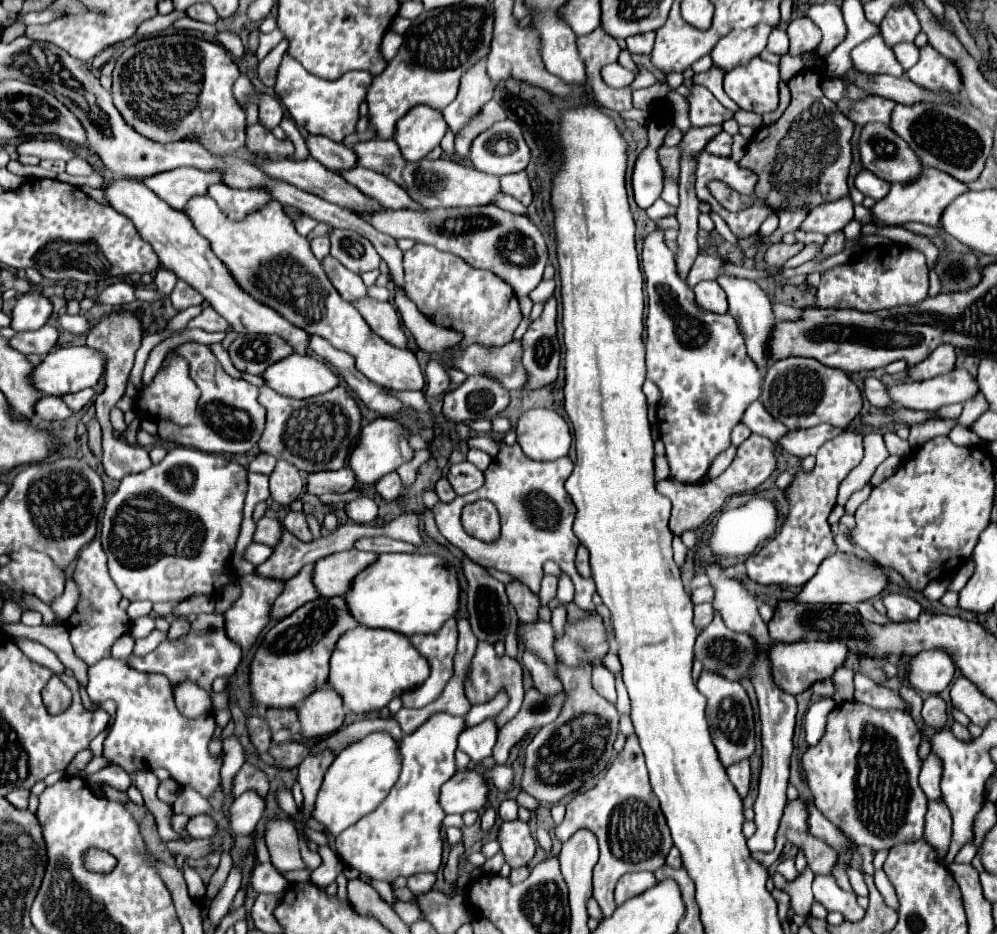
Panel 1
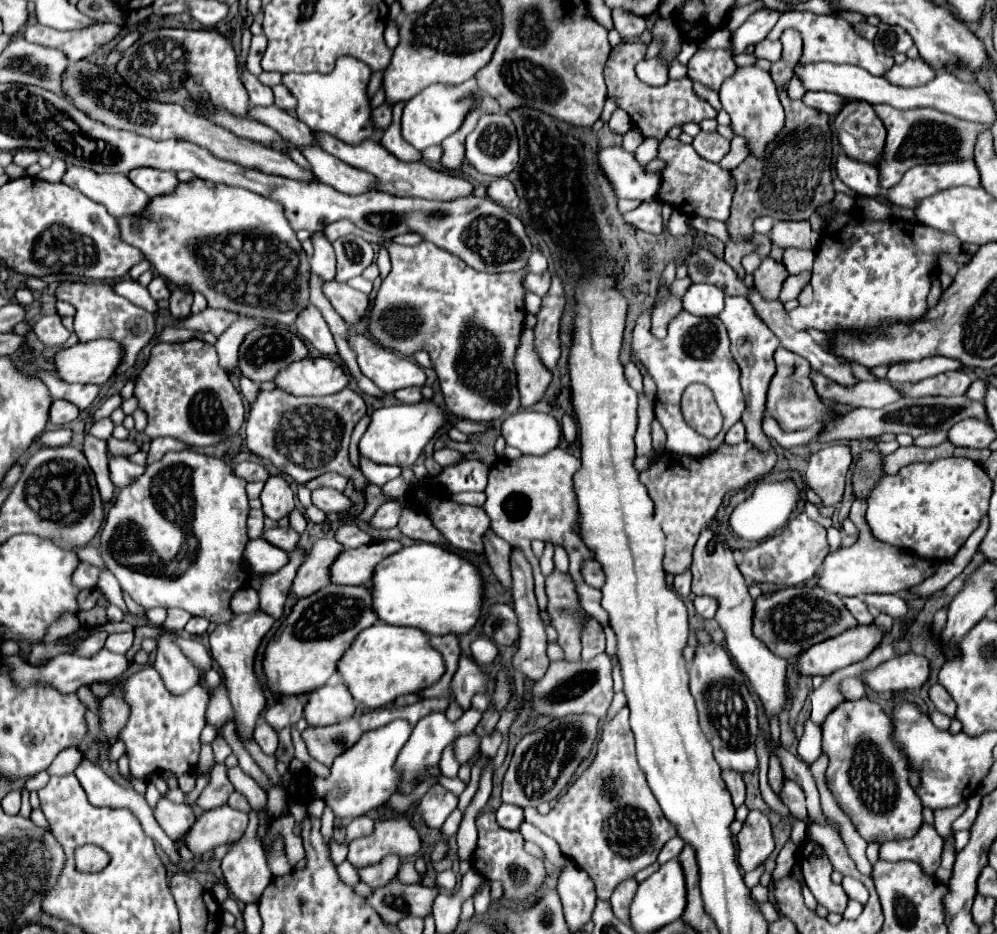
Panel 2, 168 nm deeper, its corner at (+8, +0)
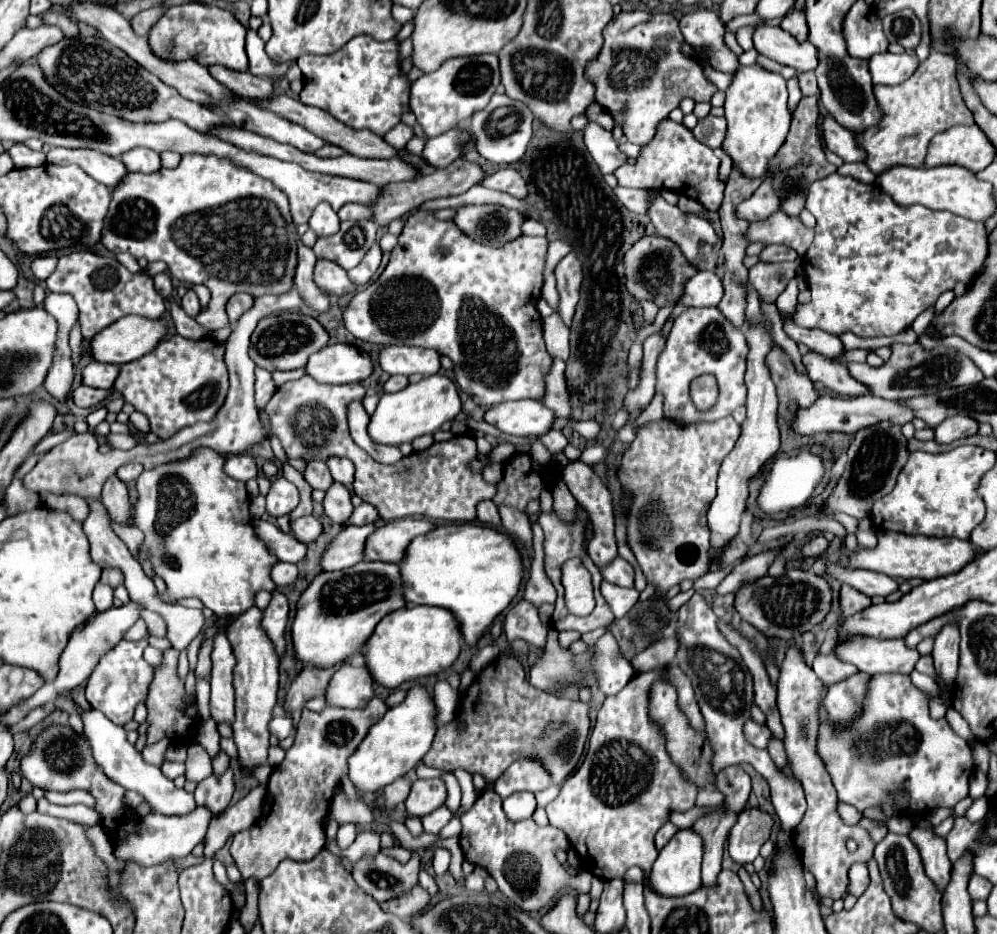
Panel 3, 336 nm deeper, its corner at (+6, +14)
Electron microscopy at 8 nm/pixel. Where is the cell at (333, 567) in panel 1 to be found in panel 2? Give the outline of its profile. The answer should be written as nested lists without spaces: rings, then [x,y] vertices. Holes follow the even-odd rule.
[[[396,539],[374,541],[370,545],[362,545],[356,549],[346,549],[340,553],[336,563],[330,567],[332,583],[340,585],[360,585],[370,583],[376,565],[390,557],[392,553],[400,551],[404,545]]]

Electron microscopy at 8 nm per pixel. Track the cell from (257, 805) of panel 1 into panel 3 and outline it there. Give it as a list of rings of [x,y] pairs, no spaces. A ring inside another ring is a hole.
[[[196,807],[194,811],[186,813],[186,815],[174,815],[174,817],[166,817],[160,813],[150,813],[140,821],[140,831],[138,835],[130,835],[126,839],[126,843],[116,845],[114,847],[114,855],[122,861],[136,861],[138,865],[150,867],[150,865],[158,865],[166,859],[178,859],[178,857],[186,857],[190,855],[190,851],[202,843],[208,823],[210,823],[210,809],[206,807]]]

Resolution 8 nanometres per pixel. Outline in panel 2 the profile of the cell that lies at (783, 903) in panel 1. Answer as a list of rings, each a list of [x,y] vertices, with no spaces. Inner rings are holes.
[[[788,841],[788,843],[782,847],[782,851],[780,851],[778,859],[776,859],[776,869],[774,869],[774,873],[772,873],[772,879],[778,881],[778,879],[790,875],[794,863],[796,863],[796,845],[794,845],[792,841]]]

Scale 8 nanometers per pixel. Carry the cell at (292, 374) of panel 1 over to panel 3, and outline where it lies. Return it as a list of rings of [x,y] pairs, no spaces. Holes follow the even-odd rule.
[[[336,343],[326,345],[318,353],[310,355],[304,371],[318,383],[360,383],[372,373],[372,361],[364,351],[356,349],[354,345]]]

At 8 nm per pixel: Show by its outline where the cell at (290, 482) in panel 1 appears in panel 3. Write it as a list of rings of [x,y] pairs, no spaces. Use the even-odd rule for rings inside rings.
[[[282,475],[272,481],[272,487],[266,495],[266,511],[274,517],[290,513],[298,505],[298,489]]]

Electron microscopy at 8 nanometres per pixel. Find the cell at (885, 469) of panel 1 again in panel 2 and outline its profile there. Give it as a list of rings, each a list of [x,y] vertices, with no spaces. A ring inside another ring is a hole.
[[[856,499],[850,509],[850,519],[854,521],[854,525],[858,525],[860,537],[852,547],[840,549],[826,557],[824,569],[818,575],[818,585],[822,589],[836,593],[840,597],[860,597],[866,593],[900,593],[914,585],[920,585],[924,579],[928,579],[936,573],[936,563],[924,559],[912,551],[906,551],[906,549],[900,549],[900,547],[874,539],[870,535],[870,527],[866,525],[864,515],[866,515],[866,501]]]

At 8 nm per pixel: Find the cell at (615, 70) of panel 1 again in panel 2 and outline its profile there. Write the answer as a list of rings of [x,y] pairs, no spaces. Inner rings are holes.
[[[622,41],[620,45],[612,47],[612,53],[606,61],[606,69],[604,69],[604,77],[606,77],[606,87],[608,87],[608,97],[612,97],[620,109],[624,109],[630,117],[632,123],[638,127],[638,131],[642,133],[644,139],[654,137],[654,139],[664,139],[666,133],[672,127],[680,127],[684,123],[700,123],[704,119],[716,119],[716,109],[700,99],[694,89],[692,89],[692,81],[688,77],[678,79],[678,81],[668,81],[664,87],[650,87],[646,83],[642,83],[636,77],[636,63],[638,59],[644,59],[646,55],[646,45],[642,41]]]

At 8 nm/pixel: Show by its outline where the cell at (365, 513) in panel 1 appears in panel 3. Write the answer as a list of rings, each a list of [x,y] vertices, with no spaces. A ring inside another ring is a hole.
[[[310,461],[306,467],[306,473],[304,473],[304,479],[310,483],[312,489],[320,489],[320,491],[330,489],[330,485],[334,483],[326,463],[322,463],[322,461]]]

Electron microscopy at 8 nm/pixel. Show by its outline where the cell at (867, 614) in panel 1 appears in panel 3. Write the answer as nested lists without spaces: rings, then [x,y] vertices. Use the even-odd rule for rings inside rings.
[[[842,585],[842,589],[840,589],[840,605],[842,605],[844,617],[848,617],[848,615],[854,615],[854,613],[870,607],[872,601],[864,593],[858,593],[854,587]]]

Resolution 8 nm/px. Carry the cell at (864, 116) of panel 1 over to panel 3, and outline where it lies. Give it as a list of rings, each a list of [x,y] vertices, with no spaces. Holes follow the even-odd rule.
[[[814,71],[798,73],[798,81],[800,81],[802,95],[818,95],[818,85],[816,85],[816,73]]]

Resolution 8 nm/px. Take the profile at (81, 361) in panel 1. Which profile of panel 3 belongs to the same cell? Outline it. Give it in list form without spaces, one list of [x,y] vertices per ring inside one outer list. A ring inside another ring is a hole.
[[[128,315],[128,317],[122,317],[118,319],[116,323],[108,325],[106,329],[102,329],[92,341],[90,341],[90,357],[94,361],[102,361],[102,363],[112,363],[112,365],[124,365],[124,363],[130,363],[146,353],[150,353],[158,341],[164,337],[166,333],[166,323],[162,319],[158,321],[150,321],[150,319],[144,319],[144,317],[138,317],[138,315]]]

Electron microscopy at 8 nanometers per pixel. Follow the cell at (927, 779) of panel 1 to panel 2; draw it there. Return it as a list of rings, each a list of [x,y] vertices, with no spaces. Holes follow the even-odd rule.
[[[966,800],[962,801],[958,806],[952,807],[952,809],[944,809],[944,811],[936,811],[936,831],[942,835],[942,837],[948,837],[952,835],[952,823],[954,823],[954,817],[960,817],[964,813],[967,807]]]

